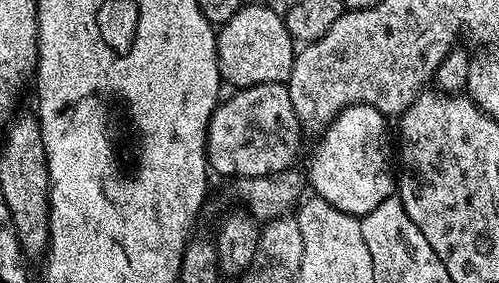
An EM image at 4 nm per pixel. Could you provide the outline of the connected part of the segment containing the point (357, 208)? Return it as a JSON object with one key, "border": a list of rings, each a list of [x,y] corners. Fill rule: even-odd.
{"border":[[[349,106],[325,128],[309,159],[307,181],[314,194],[341,212],[358,217],[394,196],[395,157],[391,155],[388,118],[373,106]]]}

